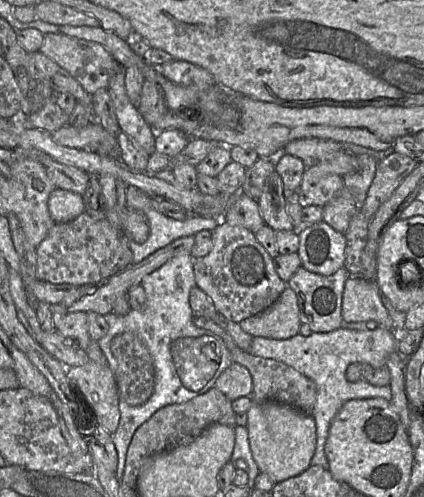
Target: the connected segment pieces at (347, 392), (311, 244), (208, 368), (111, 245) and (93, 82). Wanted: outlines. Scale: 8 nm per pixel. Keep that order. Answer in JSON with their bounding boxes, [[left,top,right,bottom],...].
[[247,322,396,471],[297,221,345,276],[98,254,234,481],[36,210,133,286],[39,32,122,95]]

